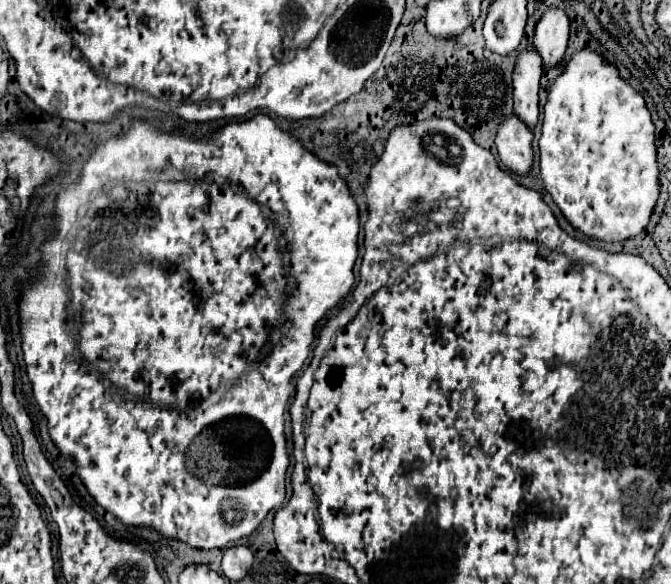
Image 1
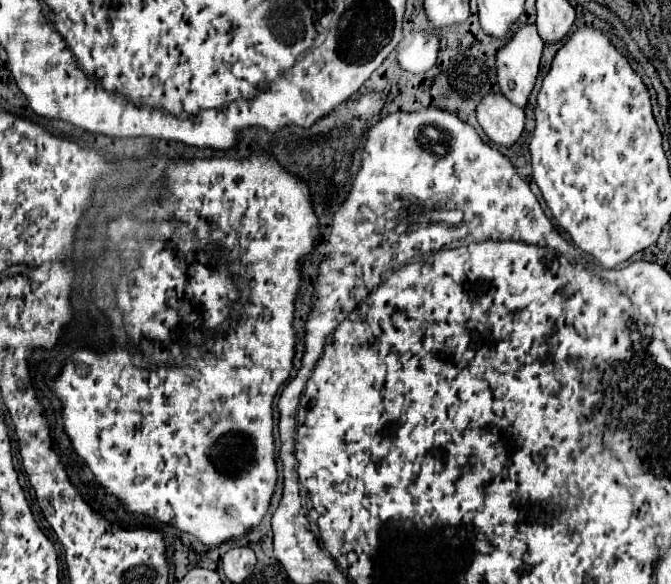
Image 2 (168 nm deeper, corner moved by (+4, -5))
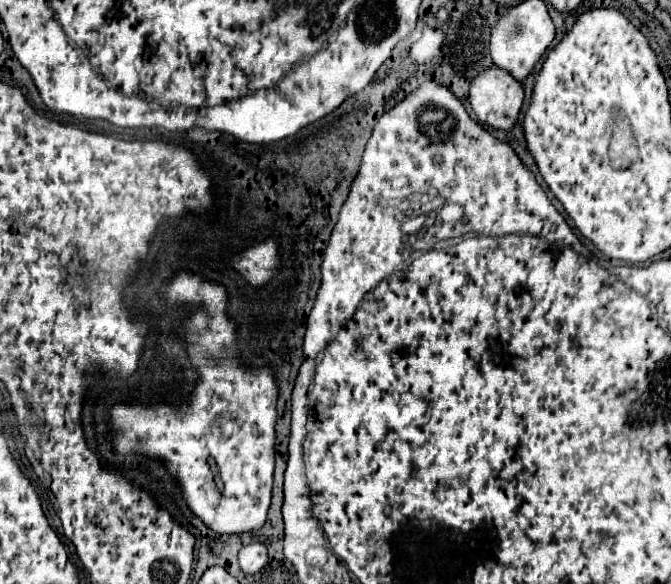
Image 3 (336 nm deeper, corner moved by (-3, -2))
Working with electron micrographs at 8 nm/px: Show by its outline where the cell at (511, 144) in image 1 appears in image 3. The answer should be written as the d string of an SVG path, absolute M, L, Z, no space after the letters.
M492 66L472 80L468 100L482 124L496 130L510 130L520 114L524 88L510 72Z

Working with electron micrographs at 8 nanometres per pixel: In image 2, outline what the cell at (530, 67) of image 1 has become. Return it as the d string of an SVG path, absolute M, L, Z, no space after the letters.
M521 25L517 29L517 33L497 51L497 81L499 81L499 87L501 87L501 93L511 101L515 103L517 107L525 109L527 105L527 99L533 91L533 85L535 85L535 79L537 79L537 73L539 73L539 61L541 61L541 51L543 51L543 41L541 37L537 35L537 29L535 25Z

